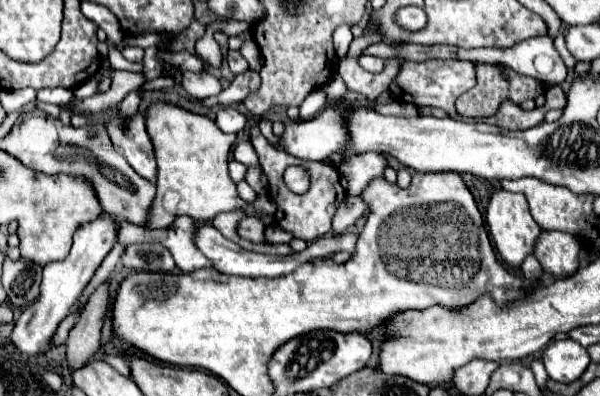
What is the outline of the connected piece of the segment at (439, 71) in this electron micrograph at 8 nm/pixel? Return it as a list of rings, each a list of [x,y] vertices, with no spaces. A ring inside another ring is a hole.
[[[430,59],[430,61],[422,61],[422,63],[404,61],[402,69],[394,81],[404,93],[408,93],[408,95],[404,95],[404,101],[414,103],[416,107],[424,107],[424,105],[440,107],[452,119],[458,119],[454,101],[456,101],[456,97],[460,97],[462,93],[466,93],[468,89],[472,89],[476,85],[476,73],[474,73],[472,61],[458,61],[458,59],[448,59],[448,61]]]

